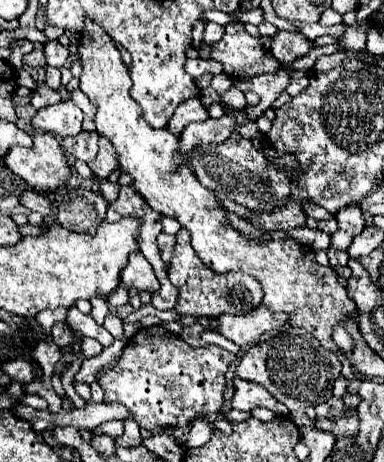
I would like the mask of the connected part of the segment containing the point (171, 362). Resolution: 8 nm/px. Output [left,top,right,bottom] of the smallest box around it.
[99,327,235,429]

